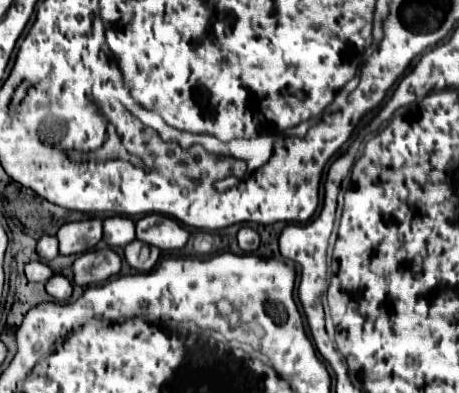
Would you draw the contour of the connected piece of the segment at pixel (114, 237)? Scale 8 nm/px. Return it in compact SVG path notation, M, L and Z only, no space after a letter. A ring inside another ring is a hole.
M111 216L103 220L103 242L111 248L127 246L135 240L135 224L125 216Z

